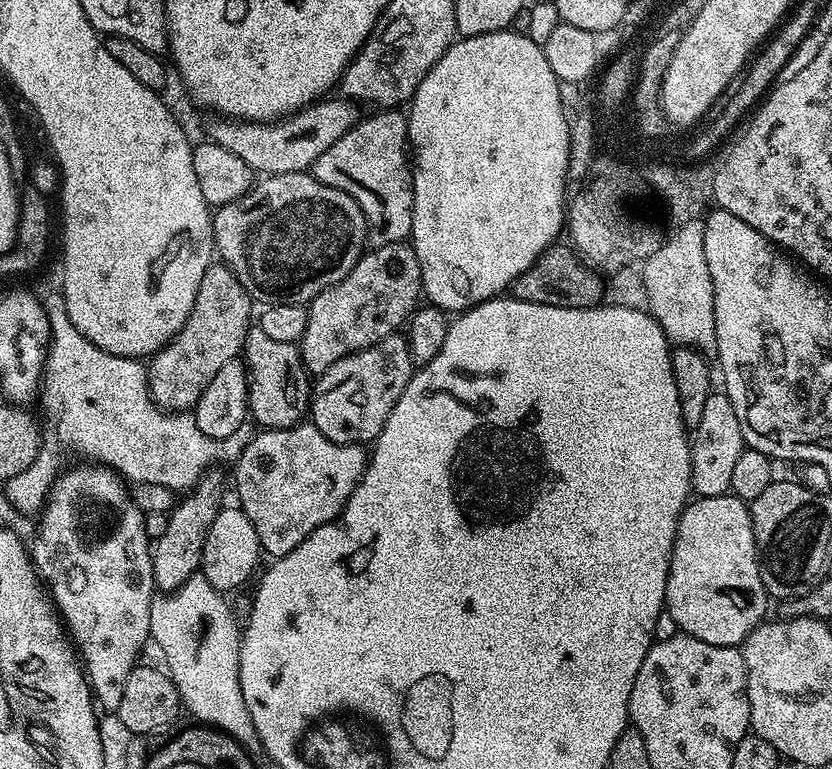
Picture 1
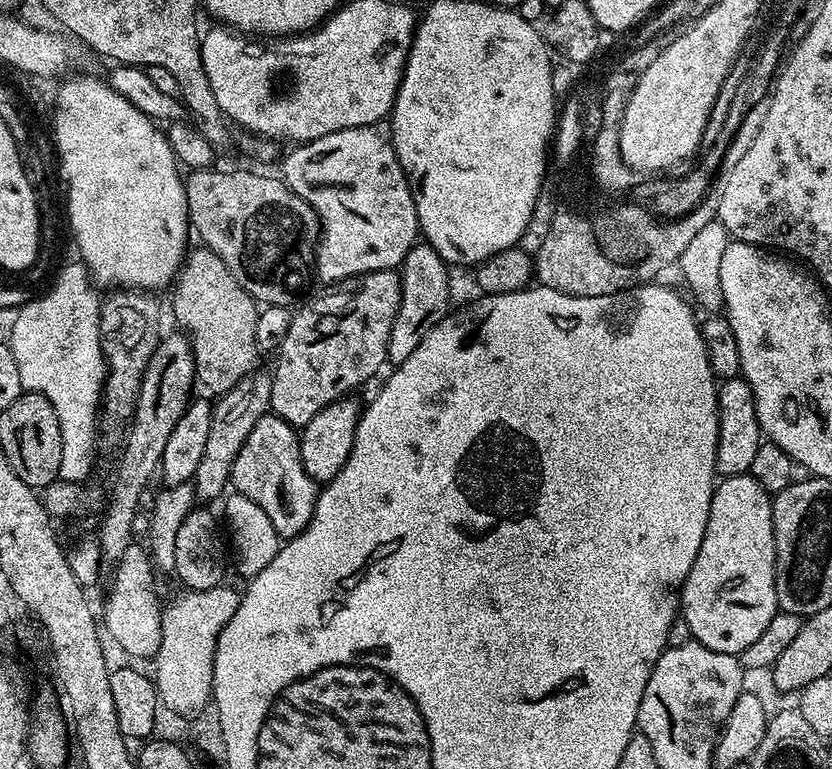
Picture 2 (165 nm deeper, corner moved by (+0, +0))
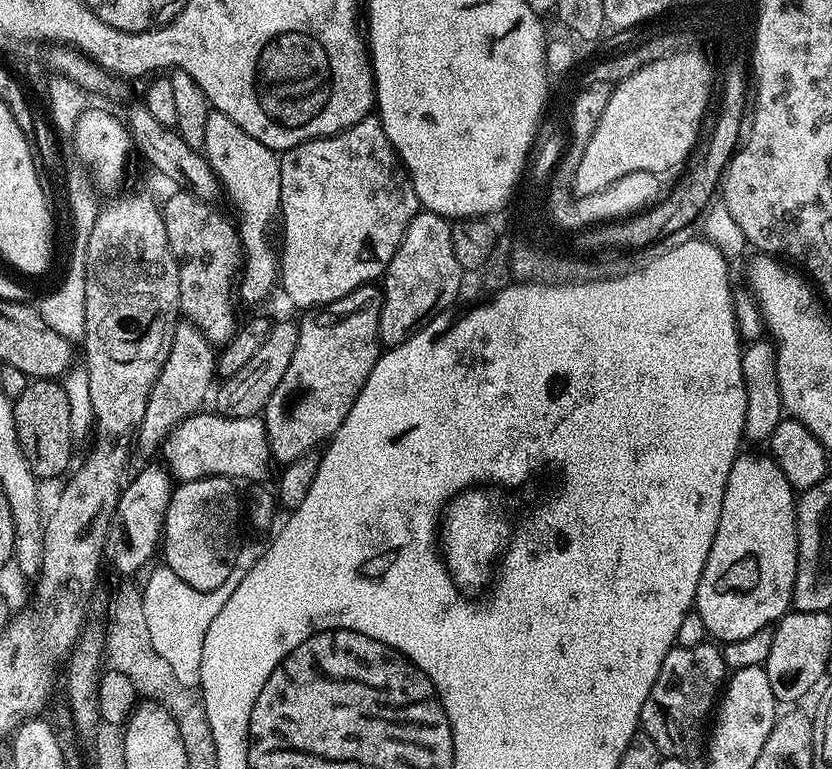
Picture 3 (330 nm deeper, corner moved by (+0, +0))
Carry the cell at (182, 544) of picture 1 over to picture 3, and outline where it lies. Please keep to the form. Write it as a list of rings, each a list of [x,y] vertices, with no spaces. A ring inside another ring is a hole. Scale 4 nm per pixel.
[[[288,320],[282,321],[281,324],[273,323],[270,338],[266,338],[266,342],[262,342],[258,354],[254,354],[254,358],[250,358],[250,362],[246,362],[246,366],[242,366],[242,370],[227,377],[220,389],[218,389],[219,387],[215,389],[215,411],[221,416],[230,418],[260,416],[264,407],[270,402],[270,394],[274,394],[278,382],[282,382],[282,374],[286,374],[286,370],[290,366],[290,358],[294,358],[294,350],[297,346],[298,327],[295,323],[291,324]]]

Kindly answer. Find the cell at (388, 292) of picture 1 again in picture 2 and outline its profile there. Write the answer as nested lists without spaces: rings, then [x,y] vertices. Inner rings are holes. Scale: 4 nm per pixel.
[[[395,267],[376,268],[361,276],[347,276],[345,280],[325,283],[304,305],[292,313],[290,330],[281,342],[276,360],[276,372],[272,377],[271,411],[283,417],[293,426],[303,426],[327,404],[345,395],[344,388],[356,388],[368,380],[388,358],[388,339],[394,326],[394,318],[400,309],[402,294],[401,273]]]

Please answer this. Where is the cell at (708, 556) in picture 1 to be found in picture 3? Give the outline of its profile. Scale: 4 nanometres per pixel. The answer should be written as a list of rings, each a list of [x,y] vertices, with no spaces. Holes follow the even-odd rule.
[[[737,455],[735,462],[730,466],[730,478],[726,478],[726,490],[722,494],[722,514],[718,518],[718,530],[714,530],[714,542],[710,546],[710,554],[706,558],[706,566],[702,570],[702,578],[698,578],[698,590],[696,591],[696,603],[694,611],[701,616],[705,623],[707,635],[716,642],[727,642],[738,638],[750,638],[758,630],[775,625],[776,621],[789,611],[792,603],[792,591],[794,590],[794,578],[798,566],[798,538],[796,537],[796,502],[794,489],[790,482],[786,482],[786,474],[778,467],[771,455],[744,456]]]

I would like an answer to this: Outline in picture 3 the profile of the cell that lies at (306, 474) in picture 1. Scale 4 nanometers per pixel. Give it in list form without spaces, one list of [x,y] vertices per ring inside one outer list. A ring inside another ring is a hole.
[[[200,410],[187,417],[167,436],[162,454],[168,458],[166,466],[177,481],[200,480],[203,476],[226,476],[233,481],[260,482],[273,463],[268,446],[268,431],[260,416],[230,418],[215,411]]]

